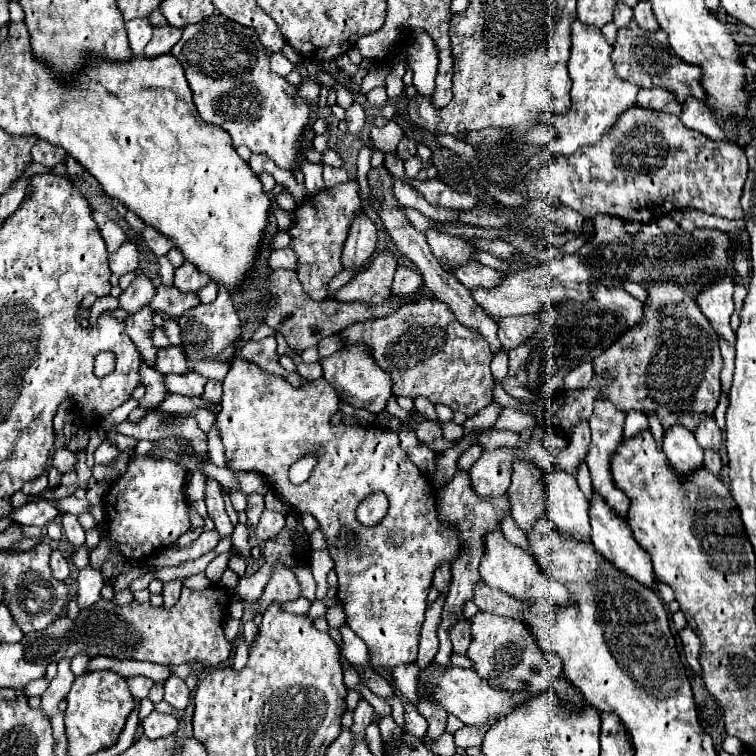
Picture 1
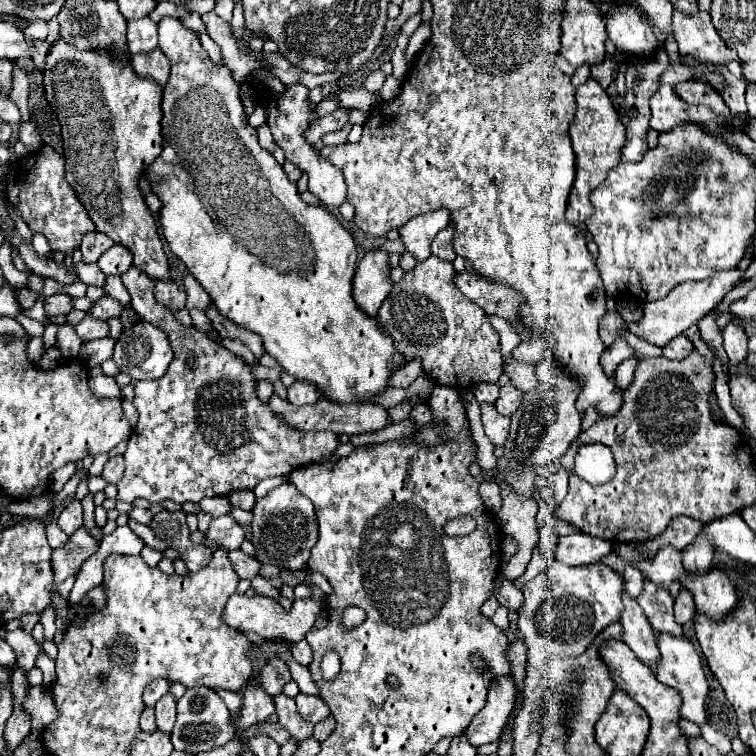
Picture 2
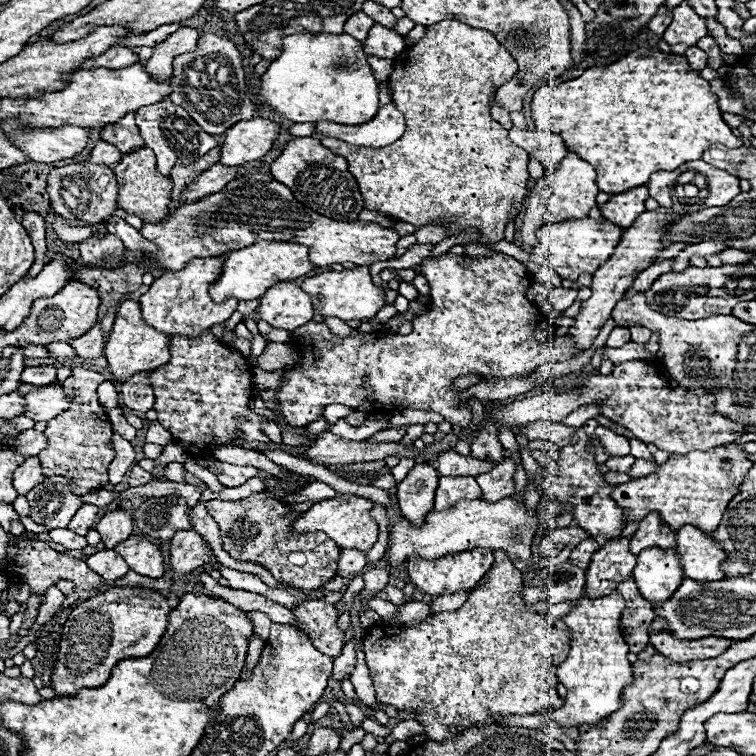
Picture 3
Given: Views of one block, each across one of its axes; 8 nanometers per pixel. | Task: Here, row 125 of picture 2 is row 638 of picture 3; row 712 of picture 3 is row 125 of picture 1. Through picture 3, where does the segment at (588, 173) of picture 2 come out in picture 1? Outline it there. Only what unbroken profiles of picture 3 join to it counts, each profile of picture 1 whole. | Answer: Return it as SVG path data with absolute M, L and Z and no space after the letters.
M576 20L571 25L571 29L571 54L568 61L568 72L572 80L570 90L572 104L566 114L554 116L552 112L544 112L540 116L542 124L552 126L558 136L554 143L548 144L550 150L553 154L562 156L572 154L576 148L580 148L584 144L594 144L604 134L608 134L608 130L620 118L620 114L626 112L626 108L636 104L636 94L640 90L638 86L622 80L614 72L614 64L610 58L612 46L606 42L600 28L590 28L590 26L584 26L582 22Z

